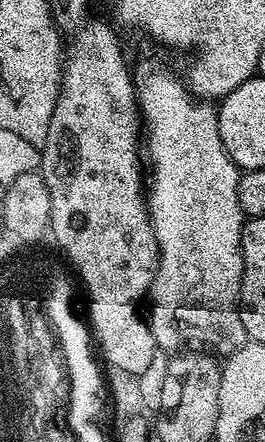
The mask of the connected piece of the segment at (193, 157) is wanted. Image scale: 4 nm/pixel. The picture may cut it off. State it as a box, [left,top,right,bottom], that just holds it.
[132,59,247,357]

